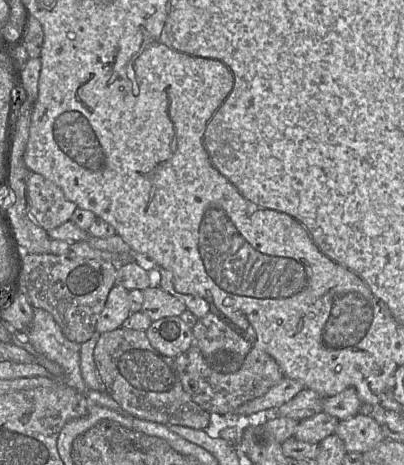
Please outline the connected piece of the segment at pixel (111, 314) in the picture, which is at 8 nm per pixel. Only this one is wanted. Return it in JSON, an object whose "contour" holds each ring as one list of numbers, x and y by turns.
{"contour":[[115,284,98,318,96,332,102,334,121,327,131,313,129,291]]}

